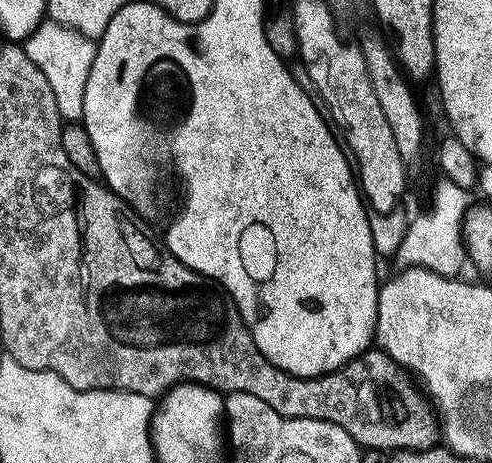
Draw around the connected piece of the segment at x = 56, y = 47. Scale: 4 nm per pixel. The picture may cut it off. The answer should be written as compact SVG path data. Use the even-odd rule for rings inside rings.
M52 20L42 21L29 39L24 43L28 58L47 77L55 96L57 110L66 123L80 123L83 118L83 96L86 92L87 76L94 62L96 43L85 38L78 30L61 26Z

